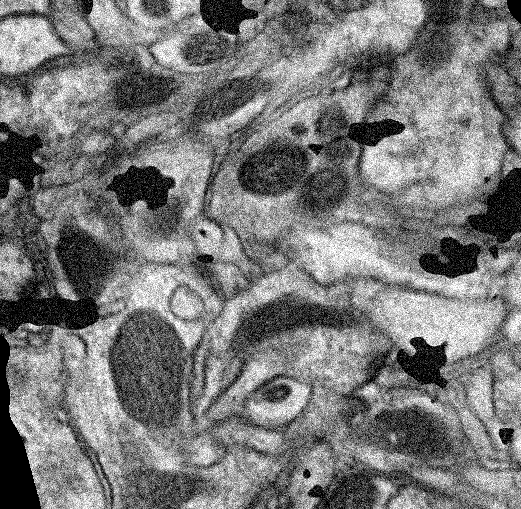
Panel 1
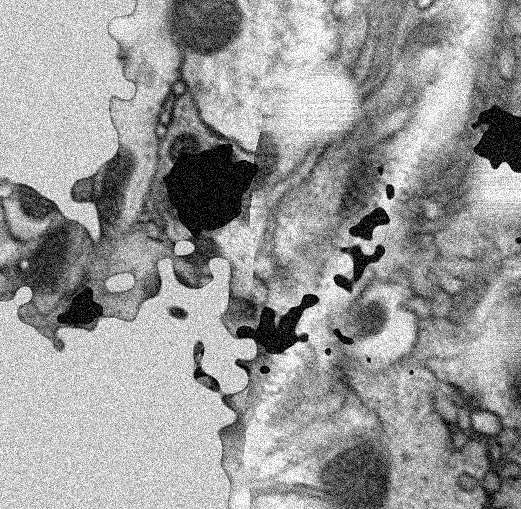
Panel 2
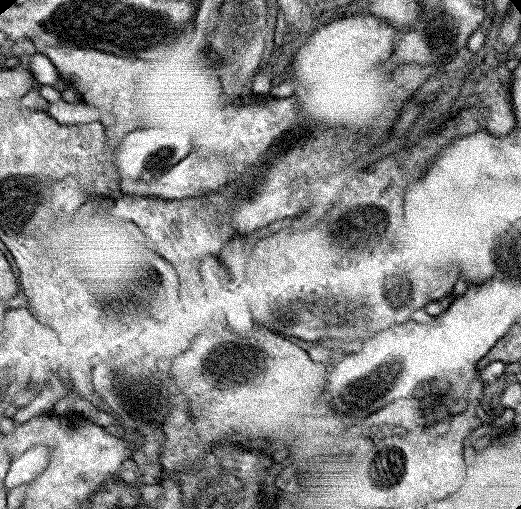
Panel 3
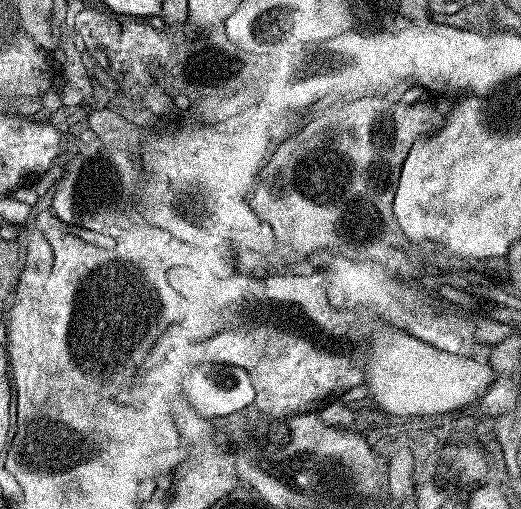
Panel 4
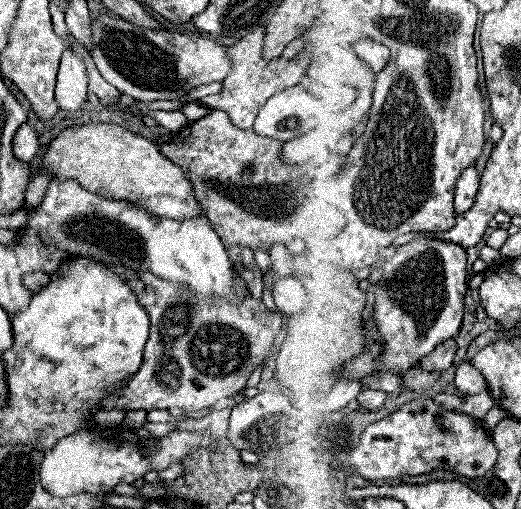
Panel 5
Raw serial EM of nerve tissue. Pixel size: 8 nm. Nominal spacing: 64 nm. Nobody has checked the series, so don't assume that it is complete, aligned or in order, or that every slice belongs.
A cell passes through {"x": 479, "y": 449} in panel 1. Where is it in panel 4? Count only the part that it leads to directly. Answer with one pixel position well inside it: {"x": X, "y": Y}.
{"x": 400, "y": 469}

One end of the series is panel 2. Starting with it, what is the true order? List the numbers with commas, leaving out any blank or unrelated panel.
2, 3, 4, 1, 5

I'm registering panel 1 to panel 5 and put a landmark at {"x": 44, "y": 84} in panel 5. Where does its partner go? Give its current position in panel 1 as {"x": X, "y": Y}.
{"x": 504, "y": 382}

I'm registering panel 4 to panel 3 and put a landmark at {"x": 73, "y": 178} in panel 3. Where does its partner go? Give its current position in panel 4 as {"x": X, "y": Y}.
{"x": 125, "y": 435}

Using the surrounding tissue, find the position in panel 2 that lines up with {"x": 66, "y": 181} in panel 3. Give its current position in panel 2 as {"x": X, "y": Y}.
{"x": 374, "y": 411}

